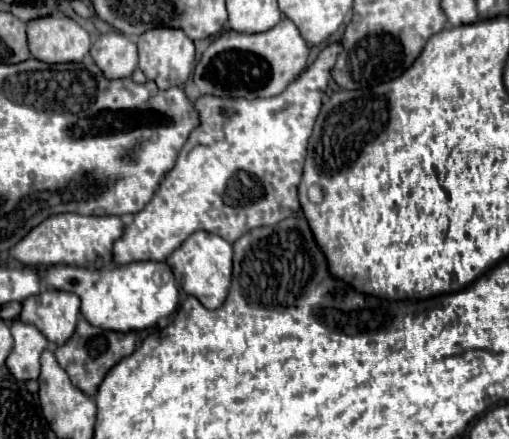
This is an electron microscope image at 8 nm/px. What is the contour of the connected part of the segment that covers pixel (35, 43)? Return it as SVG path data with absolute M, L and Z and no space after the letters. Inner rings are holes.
M42 17L28 23L28 45L34 59L56 65L56 63L80 63L90 51L90 35L68 17Z

